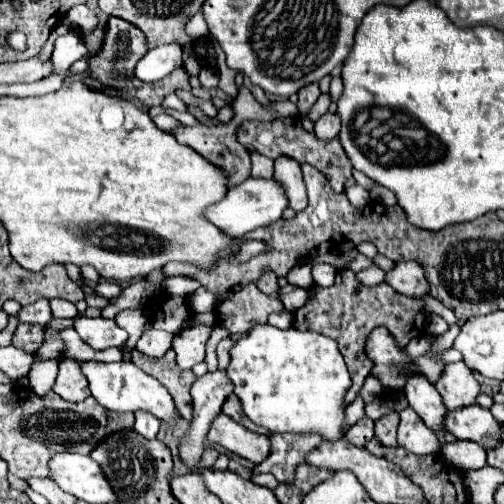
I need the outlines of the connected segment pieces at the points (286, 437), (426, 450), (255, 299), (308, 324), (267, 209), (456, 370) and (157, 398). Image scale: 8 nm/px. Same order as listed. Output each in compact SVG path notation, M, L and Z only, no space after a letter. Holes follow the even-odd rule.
M282 434L282 436L272 436L272 452L270 456L254 466L254 474L270 472L274 478L282 484L292 484L294 482L294 472L296 468L306 462L306 456L320 446L324 438L320 434Z
M412 408L400 410L398 444L418 456L440 454L440 450L442 450L438 436L426 428L422 418Z
M248 284L218 306L218 316L234 336L240 336L256 324L266 324L270 314L282 310L282 300L266 296L254 284Z
M344 268L344 270L336 272L336 282L330 288L316 286L316 296L312 296L300 310L294 312L292 328L314 330L314 332L320 332L320 334L336 340L338 350L342 352L342 356L346 360L346 366L348 366L348 372L350 372L350 378L352 378L352 386L346 392L346 398L344 398L344 406L350 406L354 402L358 390L362 388L364 378L370 374L370 368L372 368L370 358L364 356L364 344L366 344L368 332L374 330L376 326L384 326L384 328L390 330L390 334L396 338L396 342L400 346L406 346L408 344L406 338L412 338L414 332L418 334L418 330L414 330L414 326L416 326L414 320L416 320L416 316L422 314L422 310L426 314L442 316L448 324L456 322L454 314L430 296L426 296L426 298L402 296L400 292L394 292L394 288L390 288L386 282L382 282L374 288L366 288L364 284L360 284L356 280L356 274L352 270ZM334 318L340 322L338 328L332 324Z
M248 178L242 184L230 188L226 192L226 196L214 204L210 204L204 210L204 216L208 222L212 222L224 236L228 238L238 238L244 236L248 232L252 232L254 228L266 226L270 222L276 222L282 218L282 210L288 208L288 200L284 194L284 188L274 180L264 180L264 178Z
M456 362L446 366L446 372L436 382L436 390L440 392L446 408L452 412L472 406L480 394L480 384L464 362Z
M82 362L82 372L86 374L88 382L90 382L90 392L96 398L96 402L100 406L104 406L106 410L114 410L114 412L150 412L152 416L156 416L160 422L174 426L178 410L176 404L170 396L170 392L152 376L148 376L146 372L142 372L134 362L112 362L112 364L104 364L104 362Z

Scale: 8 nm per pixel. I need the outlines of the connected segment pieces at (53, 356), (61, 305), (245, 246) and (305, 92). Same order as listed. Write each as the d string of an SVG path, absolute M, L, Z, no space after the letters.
M52 336L52 338L44 338L42 348L38 348L36 358L40 360L58 360L64 354L64 340L60 336Z
M52 300L50 302L50 310L54 318L74 318L78 314L76 306L66 302L66 300Z
M254 240L254 242L242 242L242 244L240 244L240 254L238 254L236 258L242 260L242 262L246 262L246 260L250 260L252 256L262 254L262 252L266 252L266 246L260 244L258 240Z
M318 84L304 86L304 88L298 92L298 110L300 110L302 116L312 108L312 104L318 100L318 96L320 96L320 88L318 88Z

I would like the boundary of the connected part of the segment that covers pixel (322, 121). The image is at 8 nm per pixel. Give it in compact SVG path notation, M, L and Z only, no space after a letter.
M326 112L322 118L316 120L314 126L316 126L314 132L316 132L318 140L322 140L322 142L330 142L330 140L336 138L338 132L340 132L340 126L338 126L338 114L334 114L334 112Z

